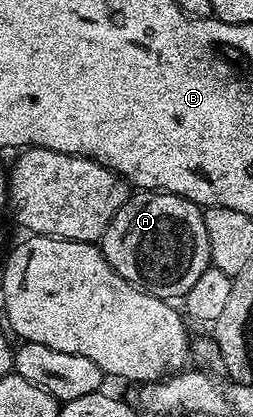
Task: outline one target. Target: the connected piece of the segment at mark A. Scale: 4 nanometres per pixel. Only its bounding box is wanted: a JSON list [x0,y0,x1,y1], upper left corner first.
[101,191,211,299]

